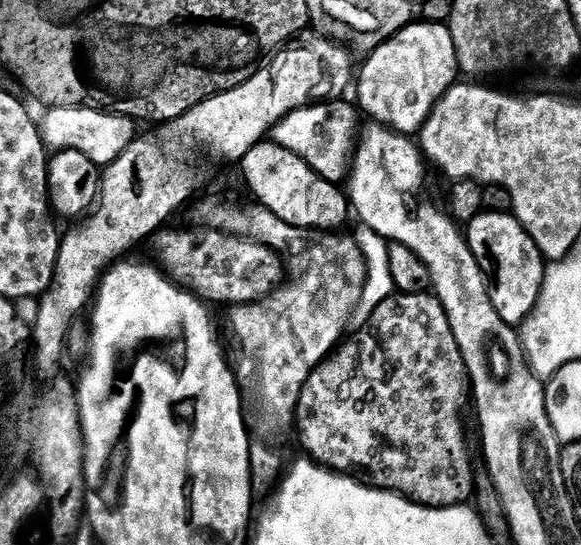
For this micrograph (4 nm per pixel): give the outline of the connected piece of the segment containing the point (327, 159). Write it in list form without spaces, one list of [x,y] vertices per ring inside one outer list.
[[[324,101],[297,109],[285,116],[273,132],[273,142],[289,149],[289,153],[297,153],[325,181],[336,185],[348,178],[361,131],[360,112],[343,102],[347,101]]]

